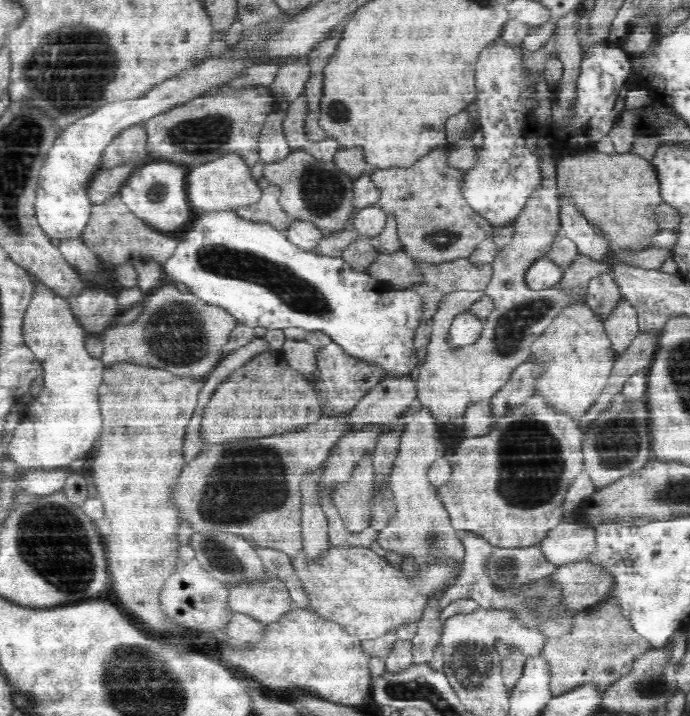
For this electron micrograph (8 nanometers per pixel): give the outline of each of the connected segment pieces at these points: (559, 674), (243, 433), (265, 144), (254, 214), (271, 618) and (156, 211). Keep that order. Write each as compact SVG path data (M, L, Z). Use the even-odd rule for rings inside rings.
M607 597L580 610L572 635L562 641L546 642L539 659L547 666L550 694L558 697L592 681L606 691L616 680L628 676L634 664L652 650L652 644L636 632L632 621L624 615L620 599Z
M264 352L246 366L234 370L220 385L204 418L206 446L216 442L265 438L276 434L300 432L321 418L315 386L286 362L282 352Z
M281 106L268 115L259 138L259 157L263 164L282 162L293 150L284 134L286 109Z
M266 186L258 202L251 205L239 206L236 212L242 218L254 222L268 222L272 224L272 226L275 226L276 229L286 232L292 218L280 204L281 195L282 190L279 186Z
M273 576L268 586L228 586L227 603L233 611L241 612L264 625L274 622L292 609L292 600L284 584Z
M172 159L153 160L128 178L118 196L150 228L159 233L175 231L188 221L193 210L187 189L189 171L188 166L172 162Z

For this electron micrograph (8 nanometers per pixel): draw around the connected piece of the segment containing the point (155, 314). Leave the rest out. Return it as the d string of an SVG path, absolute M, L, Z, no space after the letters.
M173 281L152 288L143 297L140 307L140 312L130 322L116 323L98 334L103 344L104 364L137 362L180 376L204 378L219 364L232 330L240 323L225 308L202 300L192 291L180 292Z

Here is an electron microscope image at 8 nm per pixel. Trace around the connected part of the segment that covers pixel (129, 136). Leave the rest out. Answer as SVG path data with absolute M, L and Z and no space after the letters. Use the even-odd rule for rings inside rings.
M143 123L121 130L104 151L103 168L107 169L121 162L137 159L145 153L147 142L147 128Z

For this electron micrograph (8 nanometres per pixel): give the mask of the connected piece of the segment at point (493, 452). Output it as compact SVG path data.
M535 391L529 397L526 397L522 404L512 407L506 414L503 414L497 423L498 426L493 428L491 435L465 438L461 446L458 446L452 451L448 451L444 456L446 463L448 463L450 469L452 469L452 474L450 474L449 481L443 487L440 486L440 488L436 490L438 501L440 505L444 507L446 513L448 513L453 530L457 532L465 531L475 533L495 547L529 547L540 544L552 529L555 529L556 526L566 519L566 494L568 494L568 490L571 489L576 478L585 471L584 454L581 448L584 435L583 422L580 421L578 417L574 417L570 413L552 405L550 400L540 393L540 391Z

